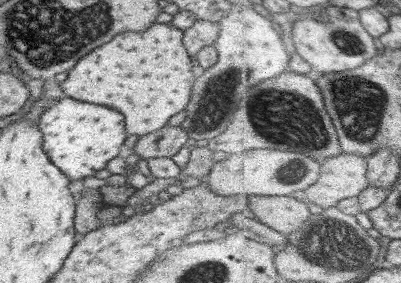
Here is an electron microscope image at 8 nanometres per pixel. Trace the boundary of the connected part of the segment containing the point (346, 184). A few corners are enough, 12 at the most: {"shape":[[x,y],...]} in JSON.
{"shape":[[342,152],[321,162],[304,202],[323,210],[370,185],[367,157]]}

